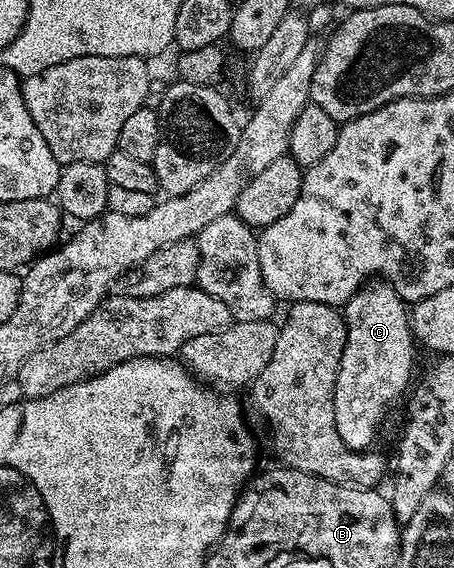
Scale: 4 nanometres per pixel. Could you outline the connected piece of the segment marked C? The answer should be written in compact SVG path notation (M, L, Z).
M386 280L368 281L346 302L341 313L347 323L347 339L341 352L341 364L337 368L337 384L333 388L333 420L341 440L345 440L350 450L367 452L378 440L379 429L382 428L387 413L394 408L395 401L399 397L402 399L412 385L411 369L415 366L417 343L411 332L408 303L397 296L391 283Z

